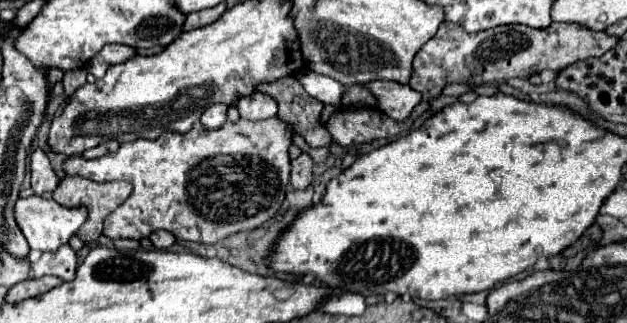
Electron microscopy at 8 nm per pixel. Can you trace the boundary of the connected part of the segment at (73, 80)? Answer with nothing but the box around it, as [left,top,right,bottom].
[62,69,86,97]

